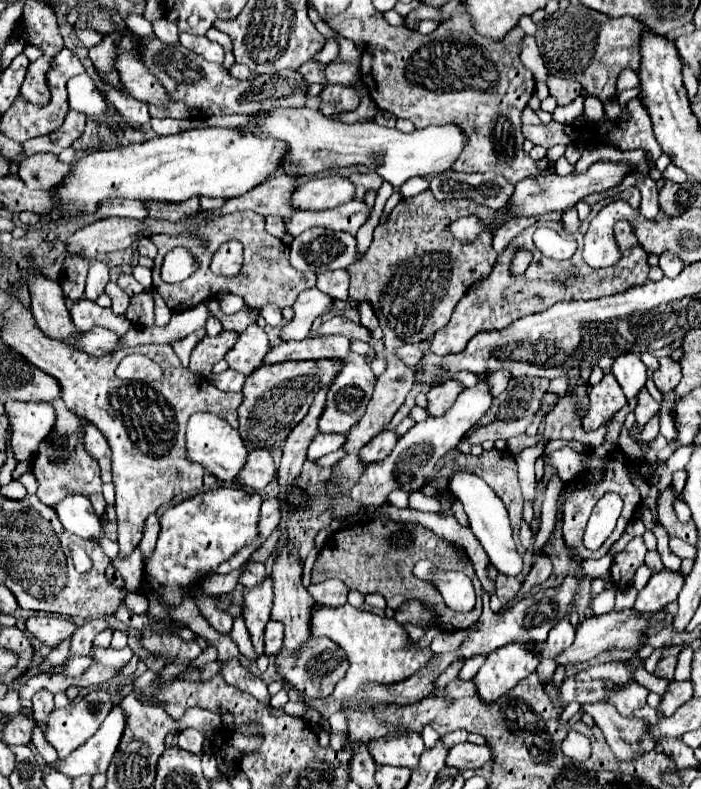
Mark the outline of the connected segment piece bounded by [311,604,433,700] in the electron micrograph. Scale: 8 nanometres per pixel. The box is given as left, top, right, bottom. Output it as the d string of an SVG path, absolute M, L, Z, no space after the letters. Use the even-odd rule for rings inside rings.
M313 604L311 610L311 636L325 636L339 644L339 648L345 650L349 660L347 674L337 682L333 690L333 698L341 700L345 696L353 696L363 682L379 682L379 684L391 684L397 680L405 680L413 676L417 670L421 670L427 660L431 658L429 648L415 650L405 628L385 616L377 616L365 610L357 610L351 604L345 604L341 608L327 608Z

